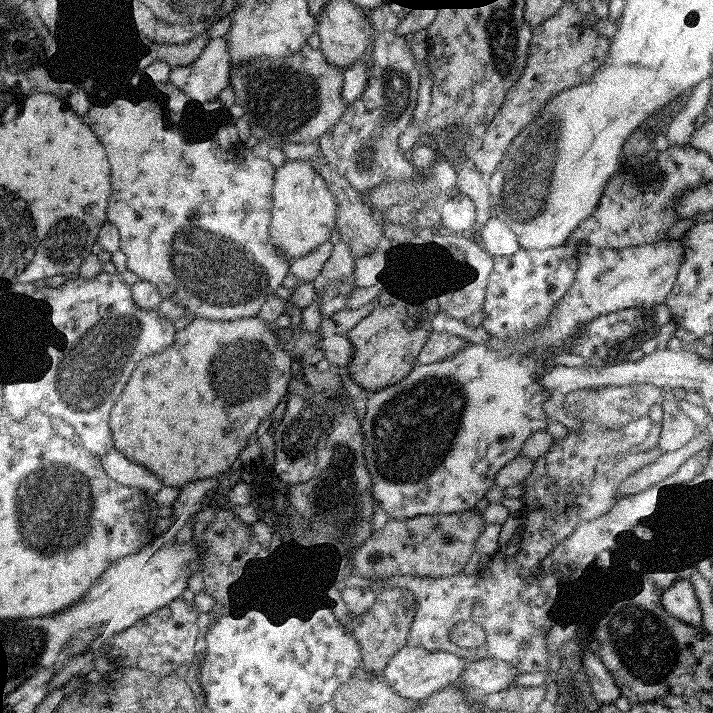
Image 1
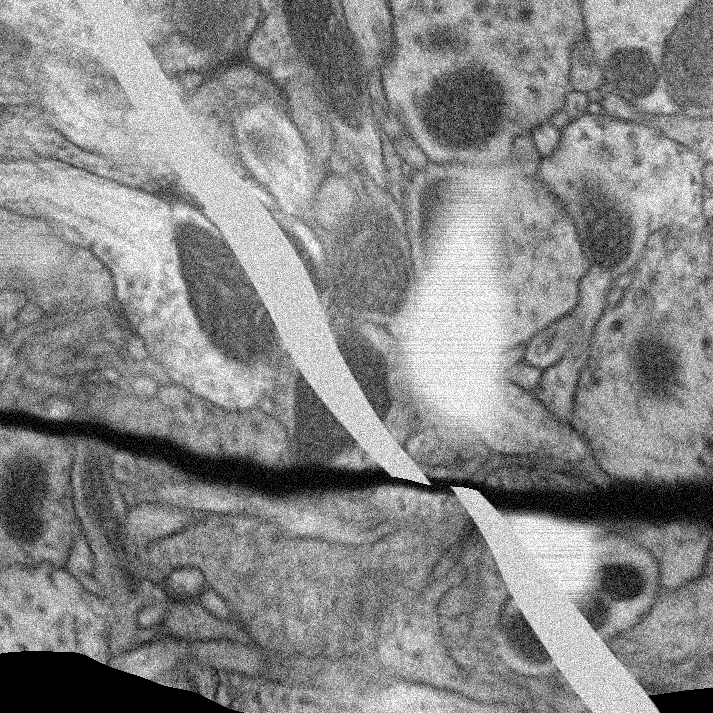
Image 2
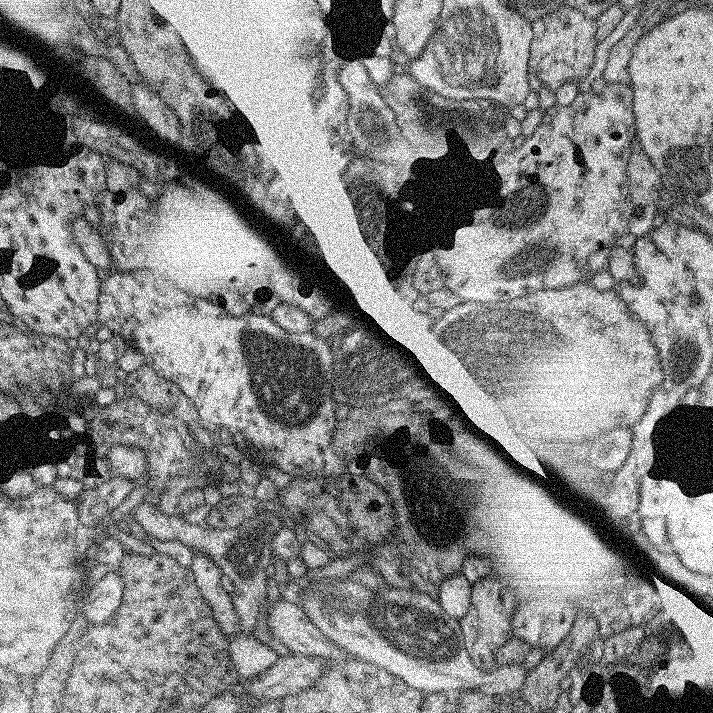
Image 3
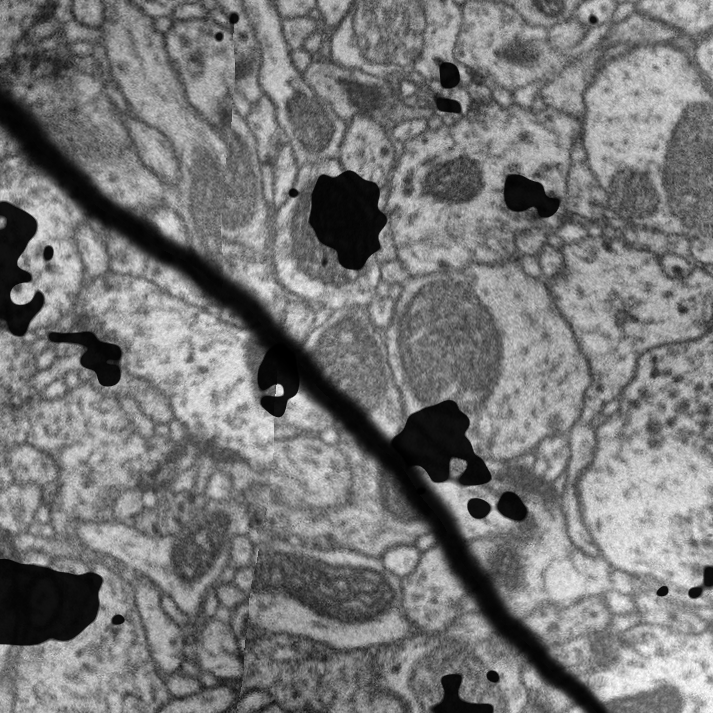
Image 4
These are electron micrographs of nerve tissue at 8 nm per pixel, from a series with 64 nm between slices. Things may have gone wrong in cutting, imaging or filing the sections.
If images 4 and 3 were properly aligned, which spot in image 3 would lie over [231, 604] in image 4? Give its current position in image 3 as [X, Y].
[288, 584]

